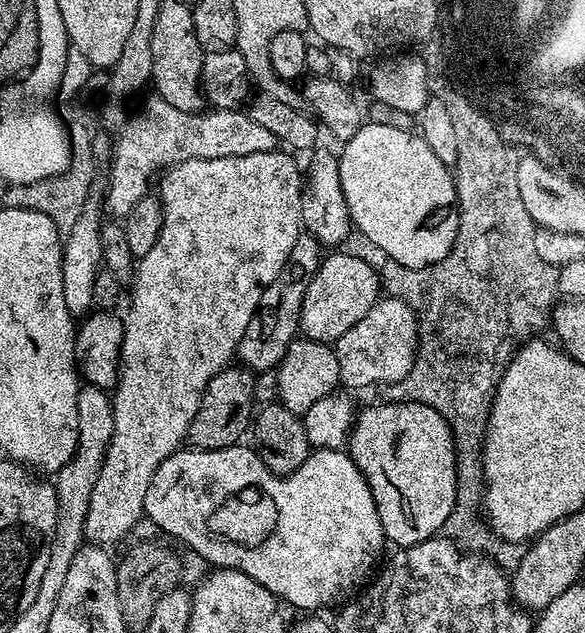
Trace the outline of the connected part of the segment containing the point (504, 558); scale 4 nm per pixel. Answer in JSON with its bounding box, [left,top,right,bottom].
[380,88,558,572]

